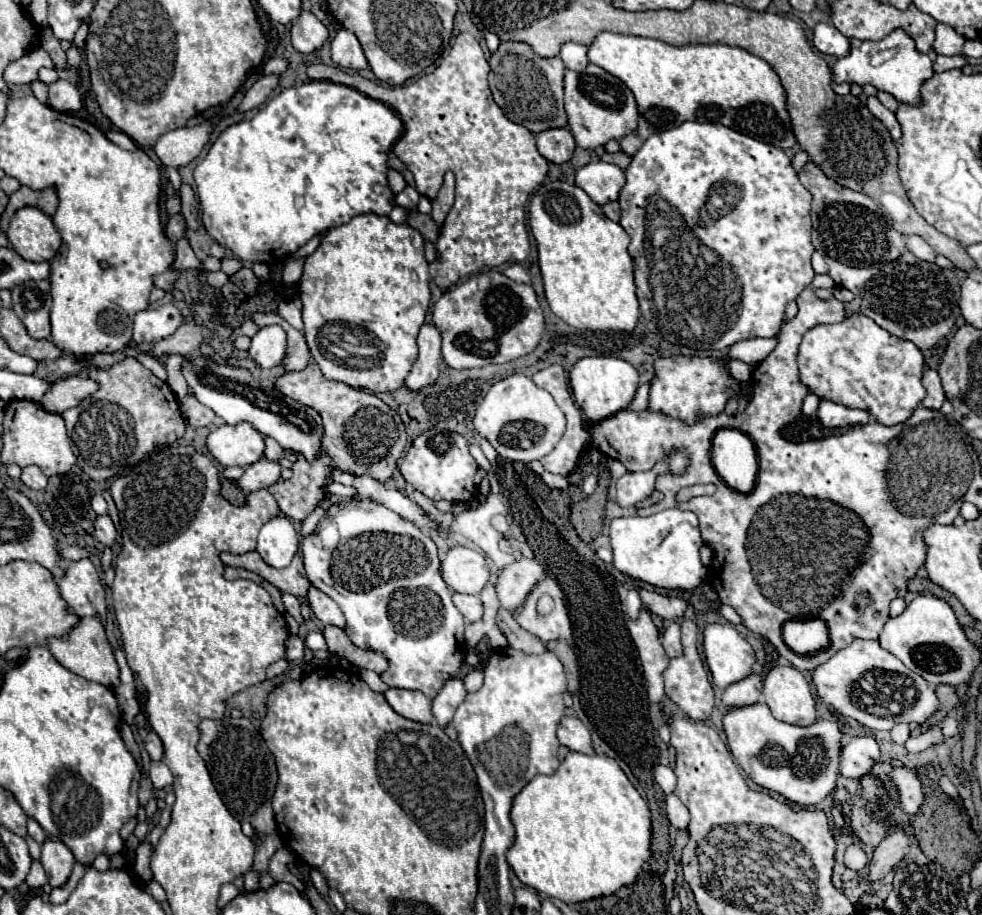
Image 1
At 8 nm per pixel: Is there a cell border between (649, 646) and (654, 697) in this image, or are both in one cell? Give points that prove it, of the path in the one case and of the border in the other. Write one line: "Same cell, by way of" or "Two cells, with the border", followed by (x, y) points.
Same cell, by way of (655, 696)

